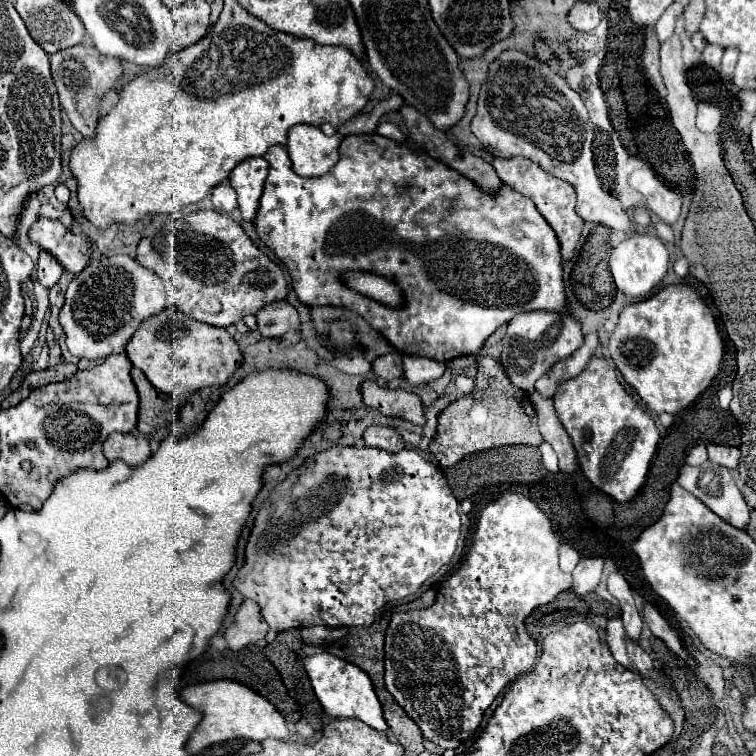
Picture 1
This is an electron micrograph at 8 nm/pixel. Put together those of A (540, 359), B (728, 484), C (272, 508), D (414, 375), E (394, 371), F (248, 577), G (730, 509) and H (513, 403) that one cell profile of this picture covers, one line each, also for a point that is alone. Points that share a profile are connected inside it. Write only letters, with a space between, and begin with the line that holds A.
A
B G
C F
D
E
H

